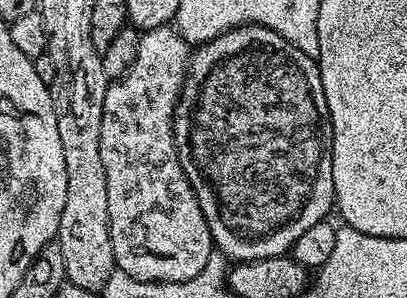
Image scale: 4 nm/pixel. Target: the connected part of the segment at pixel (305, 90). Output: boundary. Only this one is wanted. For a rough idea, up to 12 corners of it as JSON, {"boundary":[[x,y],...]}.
{"boundary":[[250,24],[192,51],[173,113],[214,247],[326,221],[321,70]]}

